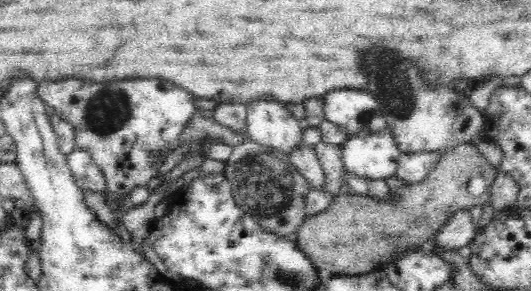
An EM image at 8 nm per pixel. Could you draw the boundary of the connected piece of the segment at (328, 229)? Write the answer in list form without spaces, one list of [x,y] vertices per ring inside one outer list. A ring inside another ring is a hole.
[[[460,145],[443,155],[435,165],[435,168],[432,168],[432,171],[427,174],[427,177],[422,182],[393,189],[383,200],[377,200],[375,197],[368,197],[367,195],[356,195],[355,193],[343,194],[339,192],[339,194],[333,196],[333,200],[325,212],[320,213],[315,217],[307,217],[303,224],[297,228],[297,231],[293,235],[295,243],[298,244],[298,247],[302,249],[303,252],[307,253],[307,256],[310,256],[311,263],[313,263],[324,275],[365,275],[373,273],[374,271],[379,270],[379,268],[385,268],[389,262],[395,262],[396,260],[399,260],[399,258],[403,258],[407,252],[415,252],[415,250],[425,248],[431,238],[438,233],[438,230],[442,226],[445,226],[447,221],[451,220],[457,212],[470,212],[474,207],[483,207],[485,202],[490,200],[492,193],[491,187],[497,179],[498,172],[498,168],[493,166],[493,164],[490,164],[475,147],[470,145]],[[472,178],[483,178],[483,184],[485,184],[485,186],[483,186],[483,192],[467,191],[469,190],[469,182],[471,182]]]

